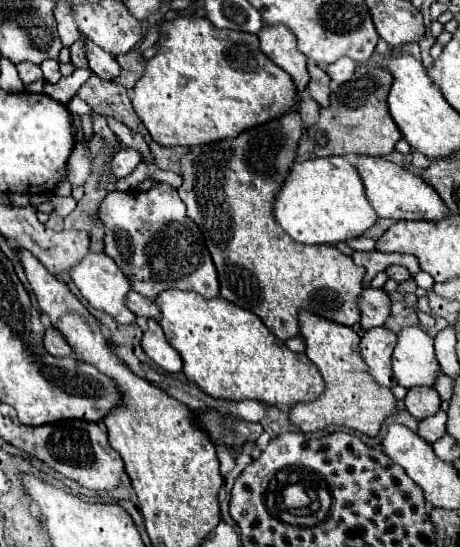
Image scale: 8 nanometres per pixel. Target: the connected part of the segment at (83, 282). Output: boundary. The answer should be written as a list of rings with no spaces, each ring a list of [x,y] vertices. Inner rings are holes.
[[[88,252],[86,258],[82,258],[82,262],[70,270],[70,276],[92,308],[110,314],[118,324],[136,324],[136,314],[130,314],[126,306],[126,294],[132,290],[132,284],[108,254]]]

